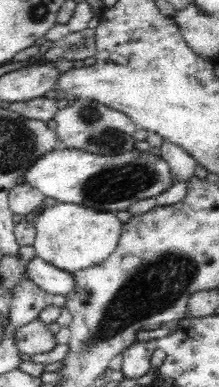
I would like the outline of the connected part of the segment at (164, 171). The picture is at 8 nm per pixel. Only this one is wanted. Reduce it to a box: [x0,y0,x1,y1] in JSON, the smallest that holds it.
[23,146,175,214]

